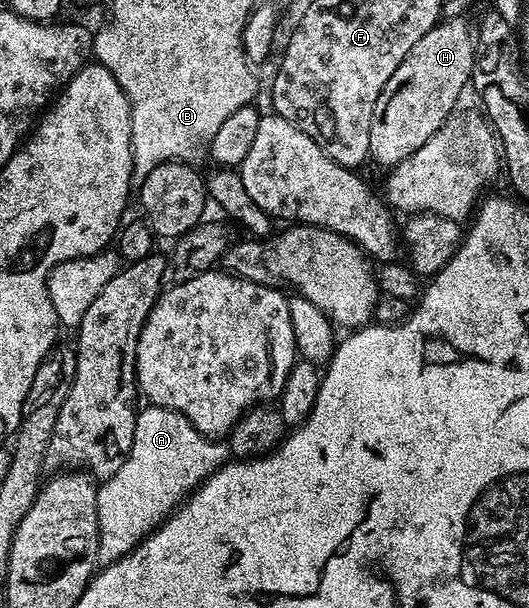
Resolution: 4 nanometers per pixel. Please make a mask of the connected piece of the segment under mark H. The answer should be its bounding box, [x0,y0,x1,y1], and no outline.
[369,17,477,169]

